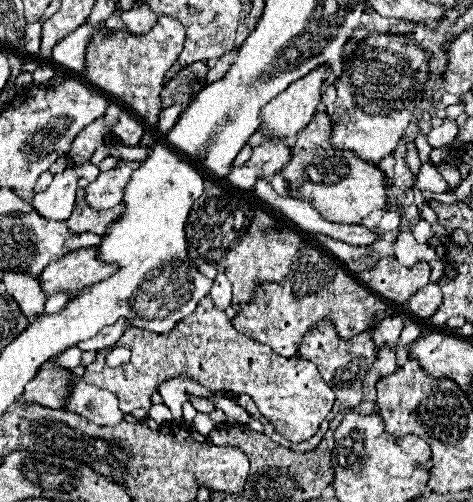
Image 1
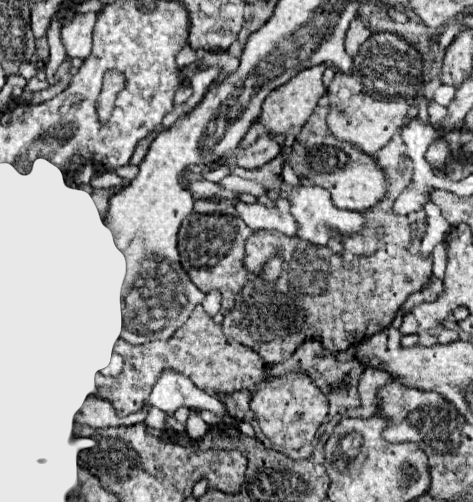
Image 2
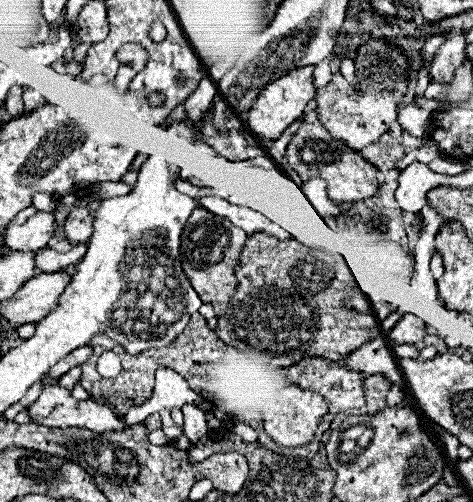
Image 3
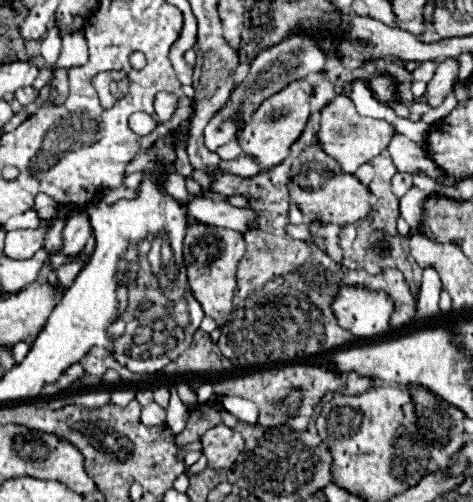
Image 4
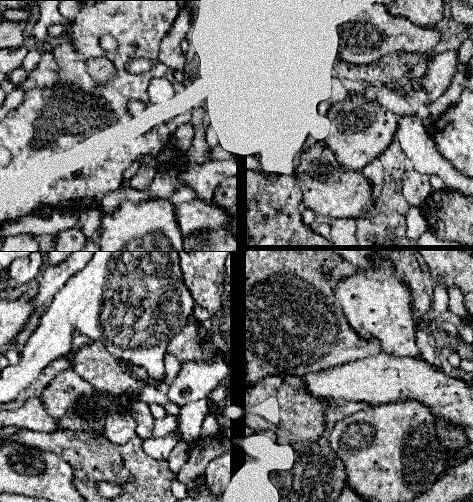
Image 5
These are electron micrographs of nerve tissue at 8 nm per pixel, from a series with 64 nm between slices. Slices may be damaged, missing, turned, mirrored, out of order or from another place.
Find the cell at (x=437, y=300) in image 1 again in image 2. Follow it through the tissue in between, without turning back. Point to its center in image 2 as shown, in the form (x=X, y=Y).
(x=434, y=287)

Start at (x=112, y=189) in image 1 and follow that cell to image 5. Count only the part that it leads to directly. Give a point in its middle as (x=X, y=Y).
(x=68, y=246)

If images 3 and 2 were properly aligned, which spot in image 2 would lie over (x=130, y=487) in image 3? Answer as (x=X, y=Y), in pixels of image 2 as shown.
(x=130, y=482)

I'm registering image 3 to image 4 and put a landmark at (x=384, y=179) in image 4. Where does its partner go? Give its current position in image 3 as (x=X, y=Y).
(x=381, y=162)

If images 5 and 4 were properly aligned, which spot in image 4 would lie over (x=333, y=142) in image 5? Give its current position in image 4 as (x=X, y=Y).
(x=320, y=149)

